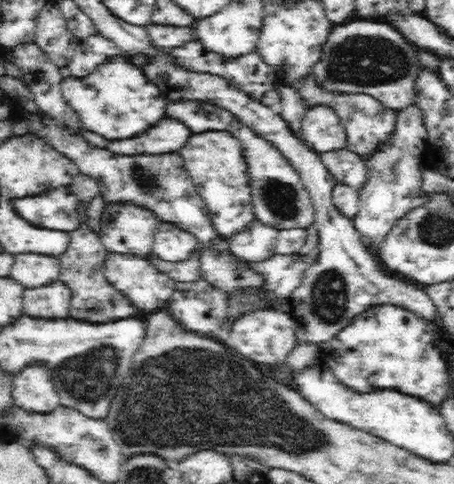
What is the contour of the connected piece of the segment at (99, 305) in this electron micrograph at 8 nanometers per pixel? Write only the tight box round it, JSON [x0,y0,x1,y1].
[58,202,142,323]

